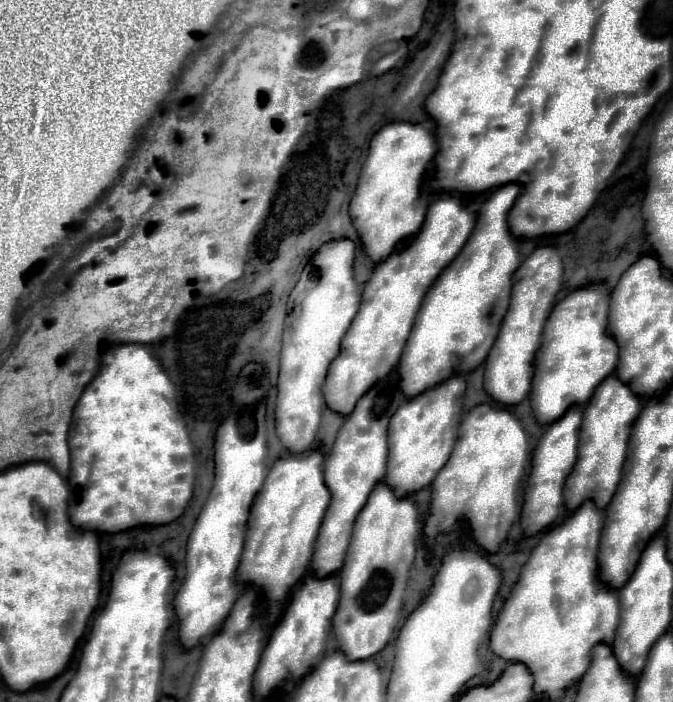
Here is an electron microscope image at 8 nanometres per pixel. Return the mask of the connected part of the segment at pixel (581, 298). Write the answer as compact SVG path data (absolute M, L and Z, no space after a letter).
M595 283L569 293L551 311L545 323L543 343L535 355L531 383L531 407L539 425L555 423L569 407L585 405L597 385L615 371L617 343L605 335L607 309L609 291L605 285Z

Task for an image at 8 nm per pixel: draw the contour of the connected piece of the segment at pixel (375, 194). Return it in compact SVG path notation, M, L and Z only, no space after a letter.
M401 121L389 123L371 139L369 157L363 163L357 189L349 203L349 217L361 239L363 253L373 263L381 263L381 259L387 259L397 249L397 243L403 243L421 231L427 211L421 181L425 171L433 165L435 153L435 135L421 125Z

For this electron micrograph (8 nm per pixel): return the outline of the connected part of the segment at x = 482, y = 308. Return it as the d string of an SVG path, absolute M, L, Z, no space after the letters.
M515 183L499 187L477 211L475 227L453 263L437 277L425 295L417 321L407 339L397 365L399 387L407 399L421 395L429 387L477 369L497 337L497 327L505 317L511 293L511 277L519 267L517 241L509 233L507 213L519 195Z

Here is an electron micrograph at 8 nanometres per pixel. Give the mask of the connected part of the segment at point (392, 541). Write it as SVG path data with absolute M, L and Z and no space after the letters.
M379 483L369 495L367 505L357 515L345 563L339 573L341 595L335 611L333 633L347 659L371 659L391 641L419 535L421 525L417 521L413 499L397 499L391 487Z

